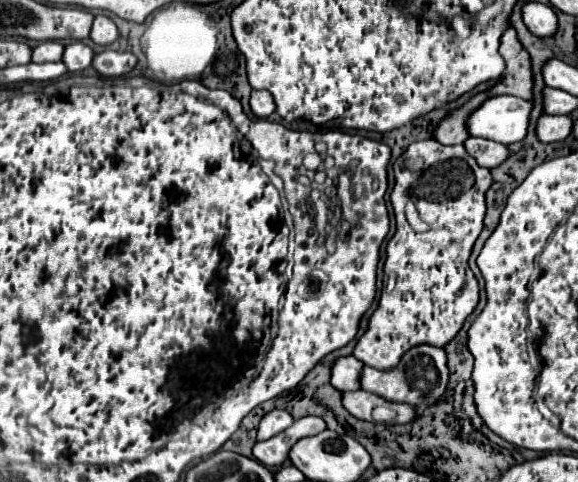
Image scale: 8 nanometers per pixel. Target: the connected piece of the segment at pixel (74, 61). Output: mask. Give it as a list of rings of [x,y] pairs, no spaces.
[[[76,41],[76,43],[66,45],[64,55],[62,55],[62,63],[66,65],[66,69],[68,69],[70,73],[80,73],[80,71],[84,71],[86,67],[90,67],[92,57],[94,57],[92,49],[90,49],[88,45]]]

